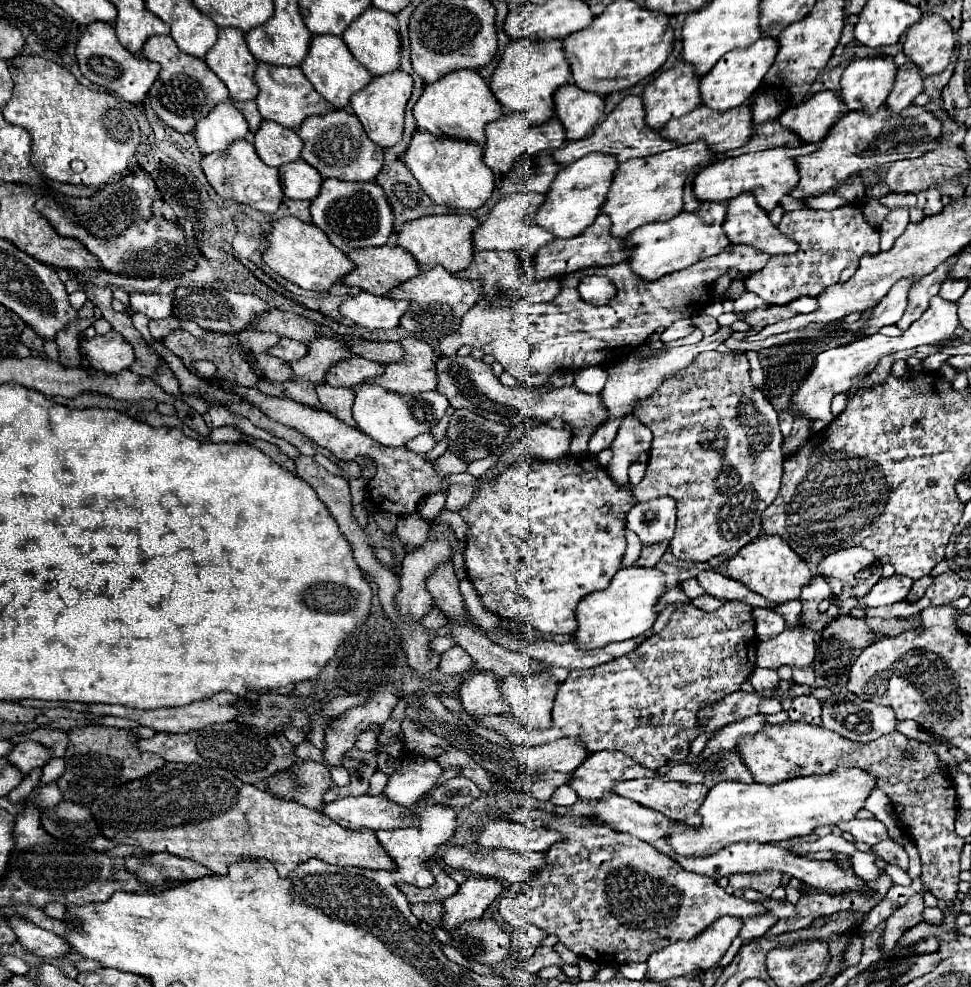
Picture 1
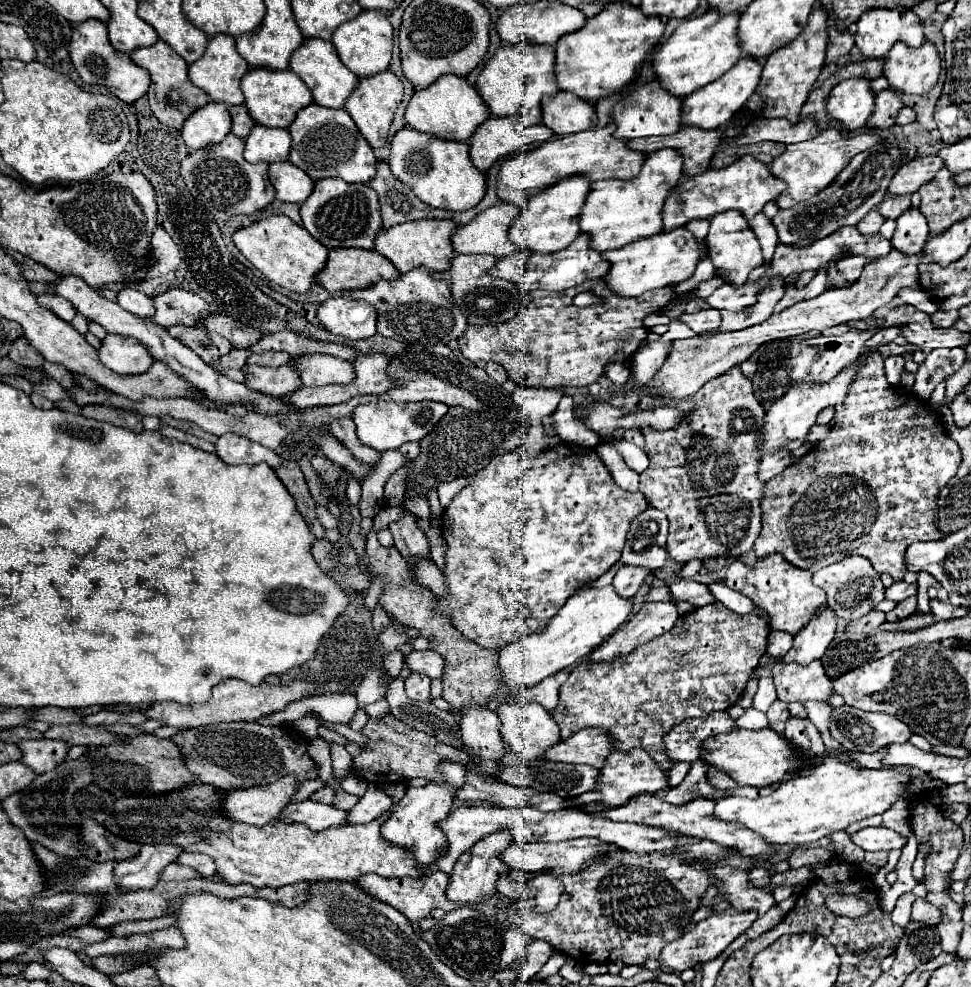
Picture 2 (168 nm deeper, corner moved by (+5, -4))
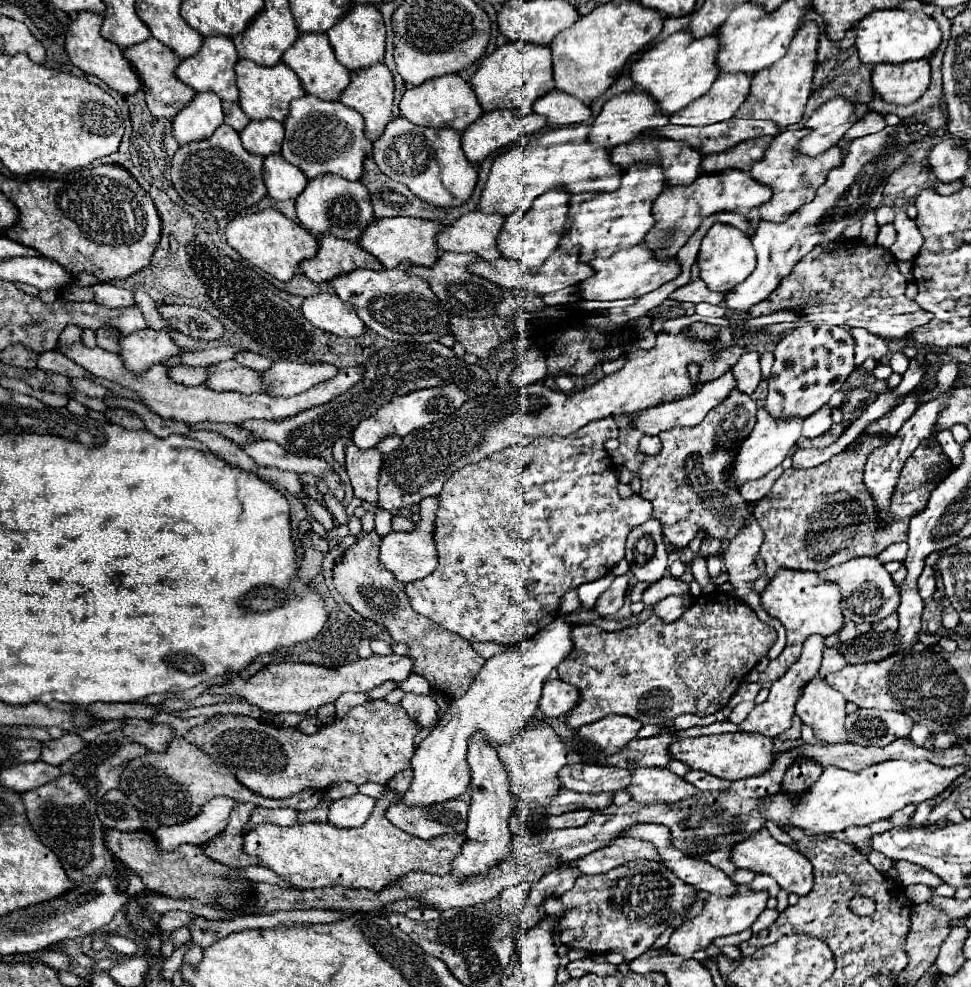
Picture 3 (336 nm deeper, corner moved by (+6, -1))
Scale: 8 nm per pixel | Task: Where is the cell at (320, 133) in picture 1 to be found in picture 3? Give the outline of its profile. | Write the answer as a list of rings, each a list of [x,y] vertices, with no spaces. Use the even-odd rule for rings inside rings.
[[[311,94],[291,102],[289,116],[283,122],[285,140],[281,156],[311,180],[319,174],[339,174],[347,180],[359,180],[363,160],[371,152],[371,142],[363,134],[363,118],[341,102],[325,102]]]

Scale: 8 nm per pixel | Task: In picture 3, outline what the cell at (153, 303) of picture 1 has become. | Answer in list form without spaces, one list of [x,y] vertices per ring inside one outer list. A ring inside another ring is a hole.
[[[95,284],[91,286],[95,294],[95,304],[107,306],[107,308],[127,308],[133,306],[133,294],[129,290],[117,288],[113,284]]]

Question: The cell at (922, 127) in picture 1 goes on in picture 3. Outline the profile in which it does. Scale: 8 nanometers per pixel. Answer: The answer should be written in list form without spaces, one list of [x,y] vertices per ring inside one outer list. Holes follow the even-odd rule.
[[[805,128],[779,132],[773,138],[773,142],[769,144],[769,148],[763,152],[763,158],[757,160],[757,164],[753,164],[753,168],[751,168],[751,176],[757,182],[773,188],[773,196],[771,196],[771,216],[763,216],[763,220],[769,220],[769,222],[787,220],[791,216],[791,212],[795,212],[797,208],[801,208],[801,204],[807,204],[809,200],[813,200],[817,188],[825,184],[827,172],[831,168],[835,168],[835,166],[841,164],[841,150],[839,150],[839,146],[833,146],[827,152],[815,156],[815,158],[795,152],[797,142],[807,132],[809,130],[805,130]]]

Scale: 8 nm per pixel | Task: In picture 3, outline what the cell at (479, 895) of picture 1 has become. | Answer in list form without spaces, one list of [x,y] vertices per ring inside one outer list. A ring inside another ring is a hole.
[[[475,734],[469,744],[467,762],[471,766],[471,804],[469,804],[469,822],[467,822],[467,842],[461,854],[453,860],[451,874],[459,878],[475,876],[489,872],[491,866],[505,860],[511,850],[511,832],[507,828],[507,820],[513,814],[513,794],[509,788],[509,774],[501,766],[497,750],[481,736]]]

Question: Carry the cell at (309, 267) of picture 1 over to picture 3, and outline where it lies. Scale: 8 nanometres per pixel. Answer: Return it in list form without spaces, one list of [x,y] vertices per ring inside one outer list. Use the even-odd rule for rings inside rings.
[[[267,208],[257,214],[249,214],[249,216],[233,218],[227,224],[225,238],[227,238],[227,244],[241,254],[241,258],[249,260],[253,266],[265,270],[267,274],[271,274],[273,278],[277,278],[281,282],[291,280],[293,274],[297,272],[299,264],[303,260],[315,256],[317,246],[319,246],[315,236],[311,236],[297,222],[289,220],[279,210],[273,210],[273,208]]]

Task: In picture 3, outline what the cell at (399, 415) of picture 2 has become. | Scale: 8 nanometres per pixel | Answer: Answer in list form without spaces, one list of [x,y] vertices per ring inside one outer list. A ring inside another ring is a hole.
[[[443,384],[443,386],[437,386],[437,388],[425,388],[425,390],[411,392],[407,396],[395,396],[375,416],[361,420],[361,424],[353,430],[353,444],[359,450],[369,450],[369,448],[375,448],[377,442],[381,442],[385,436],[391,436],[391,434],[407,436],[409,432],[413,432],[417,428],[423,428],[425,424],[435,422],[441,416],[453,414],[467,400],[469,400],[469,392],[465,392],[463,388],[457,388],[457,384]]]

